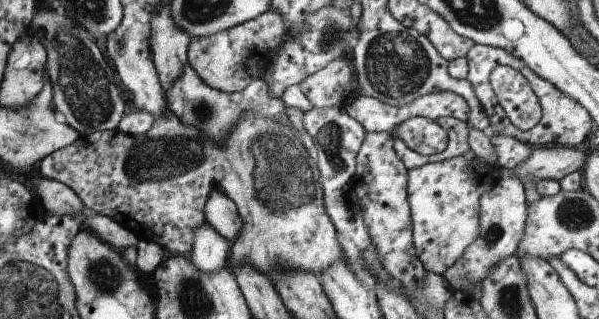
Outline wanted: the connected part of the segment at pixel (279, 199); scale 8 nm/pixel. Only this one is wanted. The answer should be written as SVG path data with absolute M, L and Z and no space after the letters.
M168 108L165 113L161 114L153 122L152 128L146 134L129 135L117 127L114 130L96 131L93 134L80 135L79 139L70 146L57 150L54 154L43 158L36 171L45 178L57 180L73 189L77 197L81 199L83 206L92 209L97 215L114 219L119 225L131 230L139 240L149 240L158 243L167 251L167 255L189 255L194 238L194 229L206 222L204 208L210 190L219 188L221 192L226 193L234 200L243 223L241 234L234 239L231 247L229 267L253 266L267 275L269 279L272 279L270 275L278 273L279 270L305 270L318 275L322 269L328 268L335 262L343 262L346 265L347 247L343 247L343 239L339 239L339 227L335 227L335 219L331 219L331 211L327 211L326 188L323 187L322 175L317 162L311 158L311 155L308 155L307 149L303 146L303 142L300 141L300 136L296 134L295 130L292 130L291 126L288 126L287 123L282 124L273 118L265 117L253 110L241 112L230 132L220 142L216 142L208 138L207 135L203 135L198 127L184 124Z

